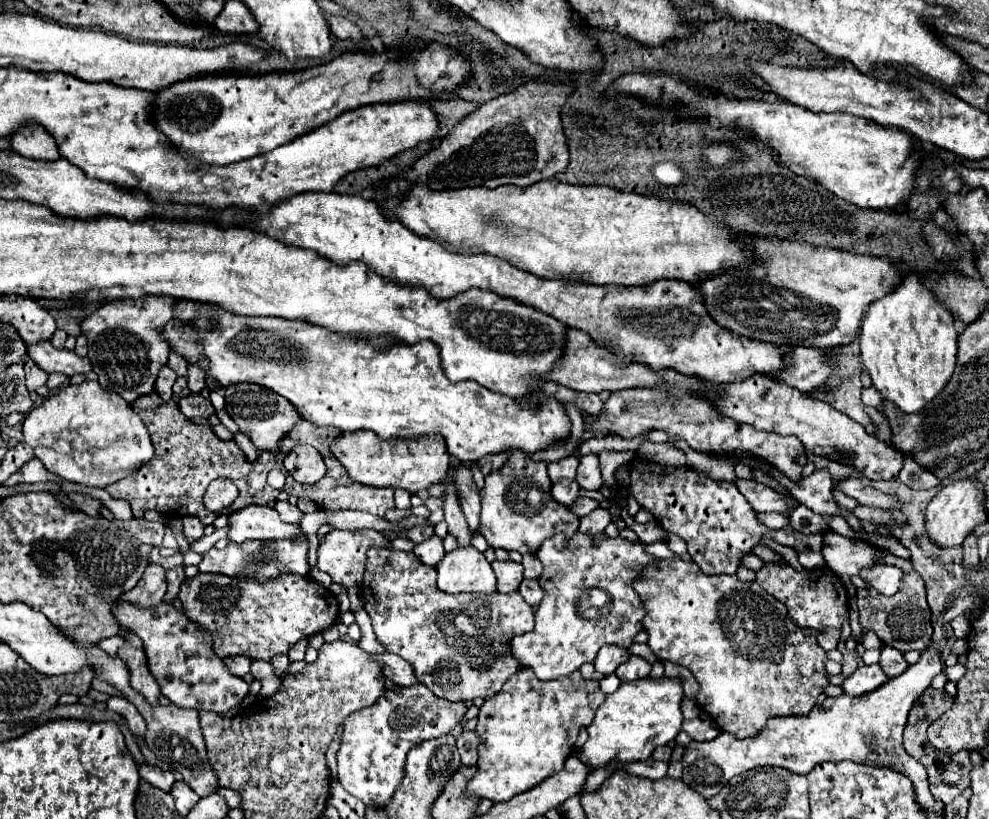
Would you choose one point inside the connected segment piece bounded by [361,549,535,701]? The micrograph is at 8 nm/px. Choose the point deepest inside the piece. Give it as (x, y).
(413, 619)

